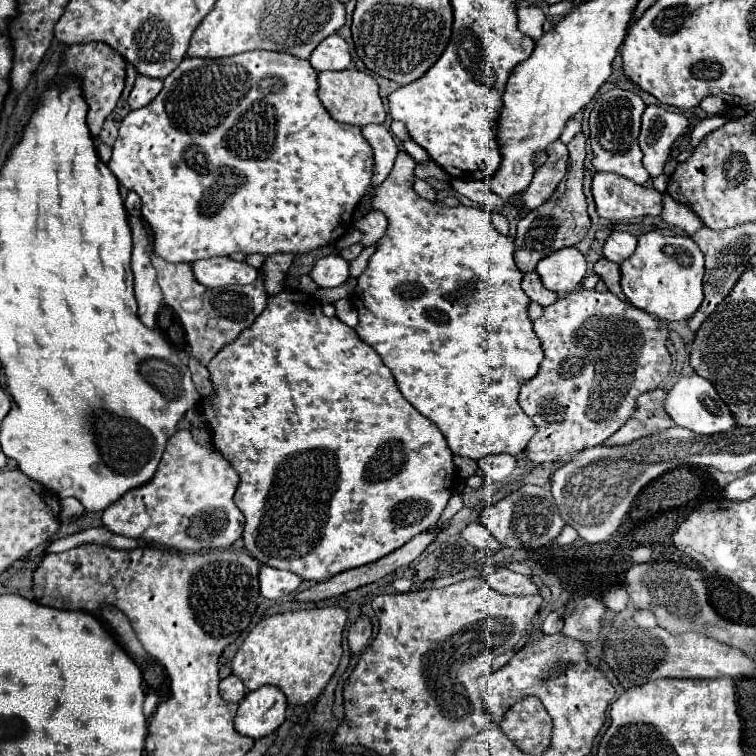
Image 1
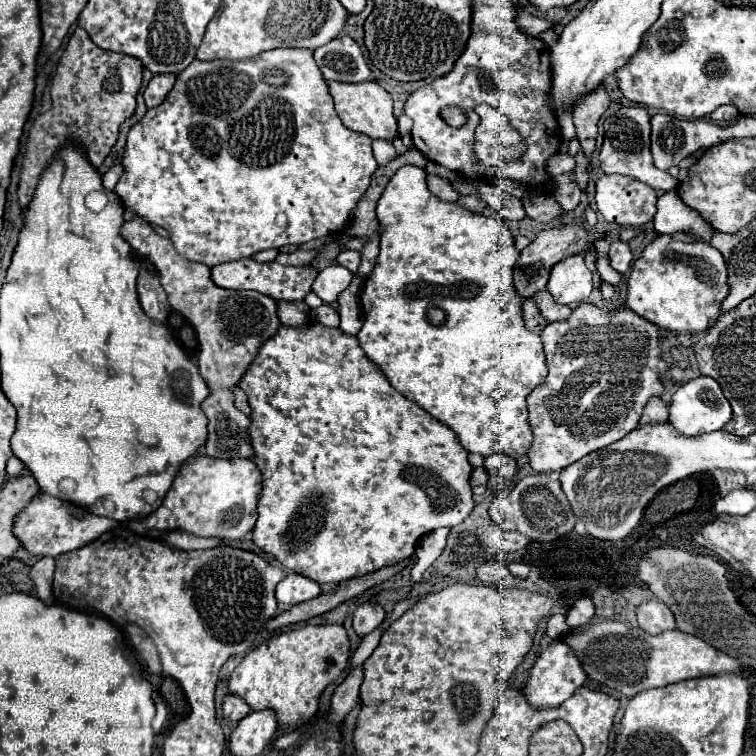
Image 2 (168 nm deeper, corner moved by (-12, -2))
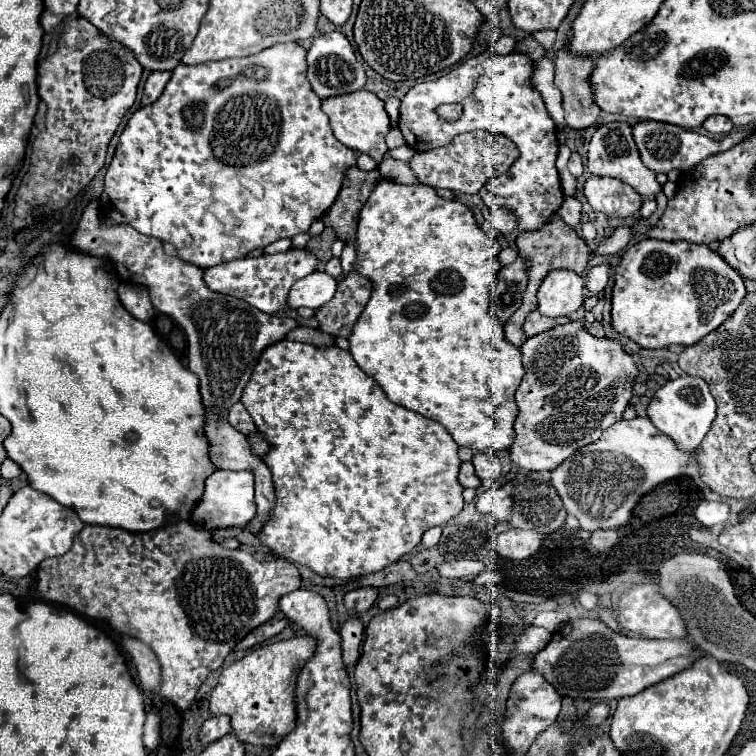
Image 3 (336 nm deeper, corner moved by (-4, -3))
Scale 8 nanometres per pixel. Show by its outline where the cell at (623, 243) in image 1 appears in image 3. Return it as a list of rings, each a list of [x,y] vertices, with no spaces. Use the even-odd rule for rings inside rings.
[[[600,263],[600,265],[592,267],[588,271],[588,275],[586,275],[586,287],[588,287],[588,291],[592,291],[592,293],[598,295],[606,287],[608,277],[610,277],[610,263]]]

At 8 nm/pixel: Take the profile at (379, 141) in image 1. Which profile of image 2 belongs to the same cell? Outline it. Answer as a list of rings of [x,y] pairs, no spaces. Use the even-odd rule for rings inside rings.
[[[374,140],[372,142],[372,152],[374,152],[374,158],[380,166],[384,166],[384,164],[388,164],[396,158],[394,144],[384,144],[384,140]]]

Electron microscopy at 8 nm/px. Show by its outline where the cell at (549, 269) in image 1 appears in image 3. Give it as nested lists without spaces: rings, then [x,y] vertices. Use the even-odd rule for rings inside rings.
[[[558,269],[544,277],[538,289],[538,309],[546,317],[574,313],[584,303],[584,279],[568,269]]]

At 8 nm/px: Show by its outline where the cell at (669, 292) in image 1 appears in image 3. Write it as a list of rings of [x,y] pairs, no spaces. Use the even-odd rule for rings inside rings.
[[[642,239],[622,255],[616,267],[612,327],[646,349],[694,345],[732,315],[744,295],[742,277],[708,245]]]

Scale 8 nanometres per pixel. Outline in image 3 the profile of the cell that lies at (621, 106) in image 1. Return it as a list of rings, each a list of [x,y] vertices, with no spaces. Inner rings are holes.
[[[626,121],[606,123],[594,131],[594,135],[590,139],[590,147],[588,147],[586,167],[590,169],[592,175],[616,177],[616,179],[632,185],[642,197],[654,197],[658,191],[662,191],[662,185],[656,181],[656,175],[648,167],[644,167],[644,163],[640,161],[640,155],[638,155],[634,137],[632,137],[632,125]]]

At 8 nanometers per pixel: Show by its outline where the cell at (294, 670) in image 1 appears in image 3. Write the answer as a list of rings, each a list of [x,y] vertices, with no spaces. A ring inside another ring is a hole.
[[[294,637],[248,651],[242,659],[226,667],[210,697],[212,715],[230,715],[234,733],[252,745],[278,745],[296,727],[296,681],[304,663],[316,653],[316,637]]]

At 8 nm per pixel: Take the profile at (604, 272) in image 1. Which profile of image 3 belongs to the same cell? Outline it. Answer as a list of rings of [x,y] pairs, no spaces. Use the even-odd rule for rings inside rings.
[[[552,215],[548,223],[544,223],[540,229],[536,231],[522,231],[516,239],[516,245],[518,245],[518,253],[520,257],[526,257],[530,269],[528,269],[528,289],[524,293],[524,301],[522,301],[522,307],[508,319],[508,323],[504,325],[504,333],[508,337],[510,343],[514,343],[516,347],[520,347],[526,337],[524,337],[524,331],[522,331],[522,325],[524,325],[524,319],[526,315],[536,309],[536,289],[540,287],[542,279],[546,277],[548,271],[552,269],[572,269],[576,271],[578,275],[584,275],[586,269],[588,269],[588,261],[590,261],[590,249],[588,245],[584,243],[584,239],[574,231],[574,229],[568,229],[568,225],[564,225],[564,221],[560,219],[560,215]]]

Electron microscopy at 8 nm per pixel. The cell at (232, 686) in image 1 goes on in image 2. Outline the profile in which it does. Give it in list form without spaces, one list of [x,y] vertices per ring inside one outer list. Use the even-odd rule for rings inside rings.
[[[228,694],[224,698],[224,706],[222,706],[222,718],[226,722],[240,722],[244,716],[250,714],[250,708],[244,704],[244,700],[240,700],[238,696]]]

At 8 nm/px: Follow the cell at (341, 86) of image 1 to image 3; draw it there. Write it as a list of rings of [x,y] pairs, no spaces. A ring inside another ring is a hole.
[[[362,89],[340,97],[328,97],[328,101],[322,101],[322,111],[328,115],[332,131],[340,143],[354,149],[356,153],[368,153],[370,157],[376,159],[376,163],[382,163],[388,151],[384,137],[390,131],[390,119],[388,113],[384,111],[384,103],[378,99],[376,93]]]

